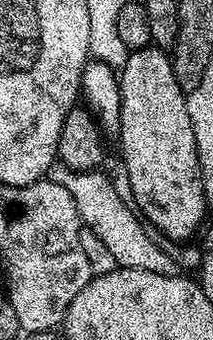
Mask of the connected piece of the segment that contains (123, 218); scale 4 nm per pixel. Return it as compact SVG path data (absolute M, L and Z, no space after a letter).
M59 162L52 167L49 178L69 190L79 211L80 221L91 228L97 238L101 238L101 242L105 242L106 249L113 254L118 267L153 270L155 273L172 275L176 271L174 258L155 245L154 238L143 229L142 222L135 217L136 209L127 208L126 202L119 197L118 190L109 181L103 180L101 173L103 172L99 170L71 172Z

